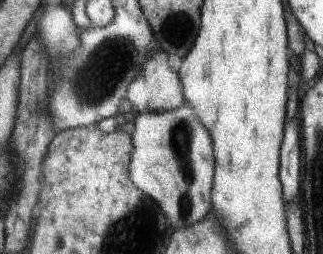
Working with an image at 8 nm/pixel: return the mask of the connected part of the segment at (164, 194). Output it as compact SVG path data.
M190 106L166 112L137 112L134 120L135 152L131 181L155 199L172 230L202 220L212 208L214 152L210 130Z

